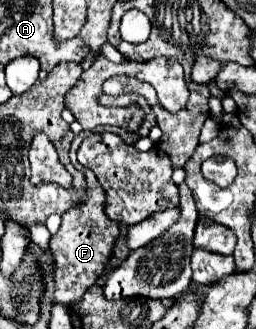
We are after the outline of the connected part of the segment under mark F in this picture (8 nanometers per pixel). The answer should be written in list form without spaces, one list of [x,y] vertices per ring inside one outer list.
[[[76,135],[71,143],[71,163],[83,171],[85,181],[87,181],[87,189],[85,189],[85,199],[81,199],[81,203],[77,207],[73,207],[73,211],[67,211],[63,215],[63,223],[59,227],[59,231],[51,237],[51,251],[57,263],[57,273],[55,273],[55,283],[57,283],[57,291],[55,291],[55,299],[59,303],[71,305],[73,301],[79,301],[83,297],[83,293],[97,281],[97,277],[103,273],[107,261],[111,259],[111,251],[115,245],[115,237],[119,233],[119,227],[115,221],[107,219],[103,205],[105,205],[105,191],[99,185],[99,181],[95,179],[93,171],[89,171],[87,167],[79,165],[75,153],[81,145],[83,137]]]

